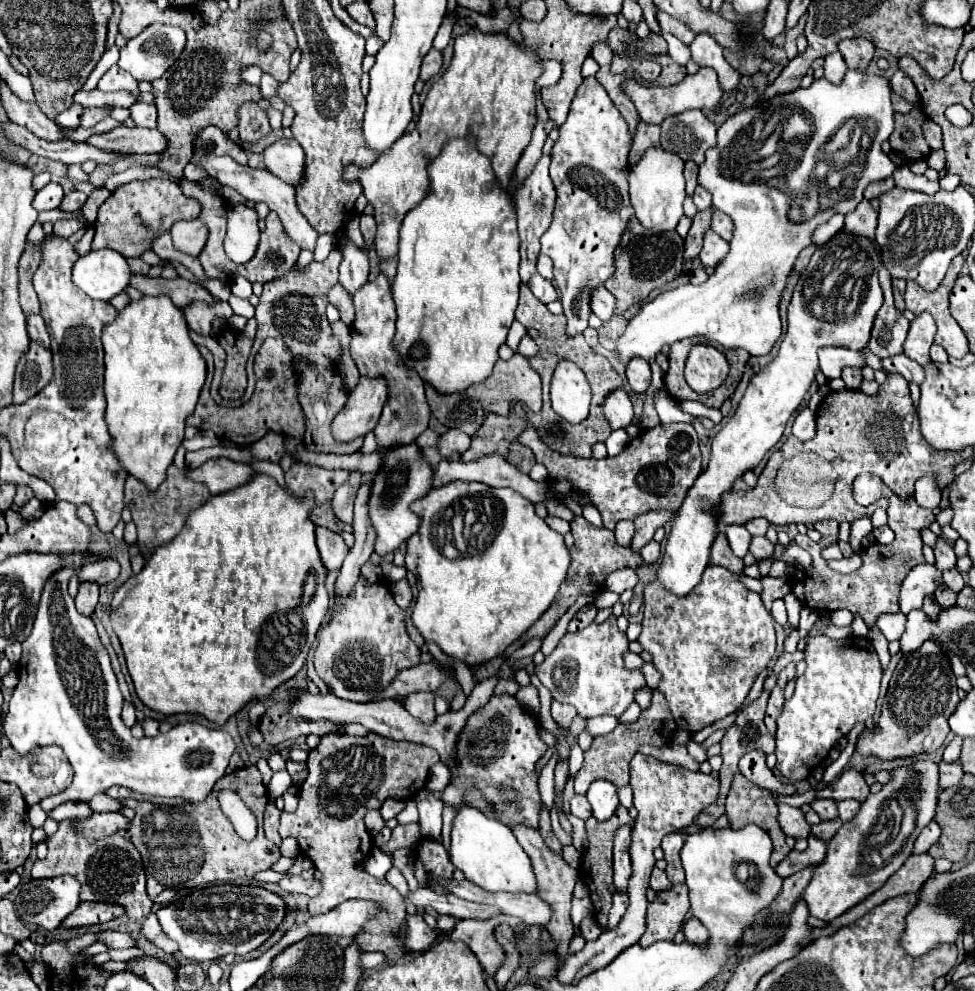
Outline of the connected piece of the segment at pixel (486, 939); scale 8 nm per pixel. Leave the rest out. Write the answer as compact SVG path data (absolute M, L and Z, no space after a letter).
M496 915L496 917L484 919L484 921L482 919L460 919L456 923L456 927L452 929L452 933L436 938L430 947L434 947L436 943L440 943L444 939L464 941L476 953L478 961L488 971L488 975L494 975L494 971L500 967L500 963L504 959L502 947L494 941L494 929L498 925L518 928L521 923L520 918L512 915Z

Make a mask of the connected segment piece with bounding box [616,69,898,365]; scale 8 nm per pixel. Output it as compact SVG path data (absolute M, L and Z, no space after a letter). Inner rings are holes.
M854 69L846 71L842 83L838 85L822 77L816 79L808 89L798 87L792 93L776 95L774 99L760 101L754 107L742 109L736 115L728 117L718 129L718 145L706 151L706 161L698 169L698 183L712 193L714 207L730 215L734 221L730 251L716 265L714 273L708 277L706 283L702 285L688 283L672 291L664 291L654 301L646 303L640 309L640 313L628 321L626 331L616 341L618 361L622 365L628 365L632 357L644 357L646 361L652 363L656 361L656 355L662 351L664 345L696 335L702 335L722 345L724 349L746 349L750 355L756 357L770 353L772 345L782 335L782 323L780 323L782 291L786 289L788 275L792 273L800 251L812 245L814 229L826 223L836 213L854 211L862 201L864 189L870 183L888 179L898 169L880 147L892 135L892 131L894 131L894 107L892 107L890 81L882 75L868 75ZM794 115L802 115L806 119L806 127L800 129L800 123L798 127L792 127ZM772 123L774 123L774 131L782 125L778 151L768 159L752 161L750 151L756 147L754 129ZM812 189L816 189L818 193L818 209L812 217L808 217L806 209L802 209L802 203L810 197ZM790 211L796 211L796 215L798 211L804 211L804 215L798 215L802 223L792 225L792 221L788 221Z

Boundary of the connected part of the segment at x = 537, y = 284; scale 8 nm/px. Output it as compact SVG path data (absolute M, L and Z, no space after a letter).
M534 273L528 281L528 287L532 289L532 293L542 301L542 303L550 303L558 299L558 293L554 289L554 285L550 281L546 281L544 277L540 277L538 273Z

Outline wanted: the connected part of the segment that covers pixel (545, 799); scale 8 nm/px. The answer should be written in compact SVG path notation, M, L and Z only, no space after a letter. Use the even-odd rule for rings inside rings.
M558 750L554 753L545 767L542 769L538 779L538 787L543 805L550 811L554 804L554 769L558 761Z

